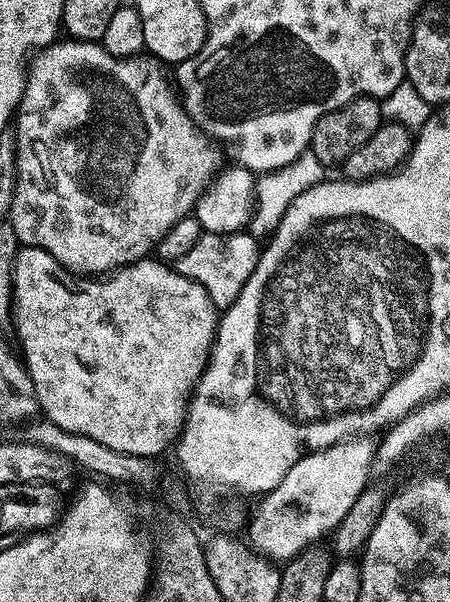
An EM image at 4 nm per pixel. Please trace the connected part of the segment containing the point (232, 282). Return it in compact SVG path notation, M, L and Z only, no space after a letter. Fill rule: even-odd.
M247 230L227 232L224 236L204 232L185 254L181 254L179 260L174 261L173 267L185 274L185 278L193 278L193 282L205 286L205 294L209 294L215 309L222 310L233 303L237 294L241 294L245 282L249 282L249 274L253 274L257 266L260 251L260 241Z

